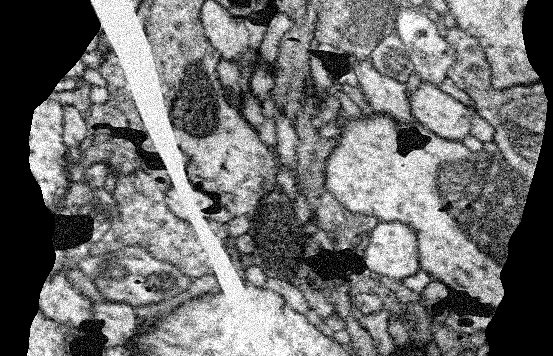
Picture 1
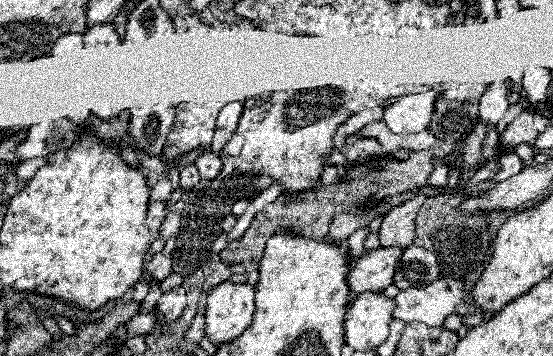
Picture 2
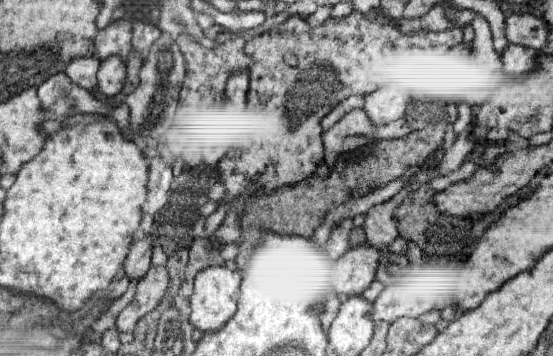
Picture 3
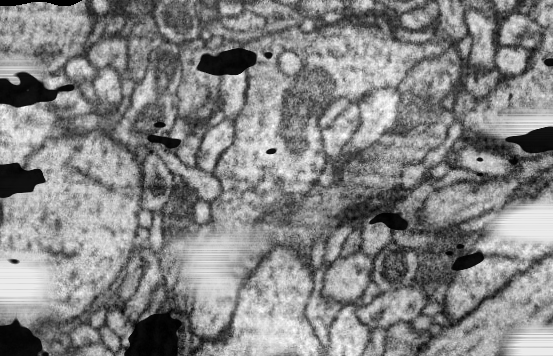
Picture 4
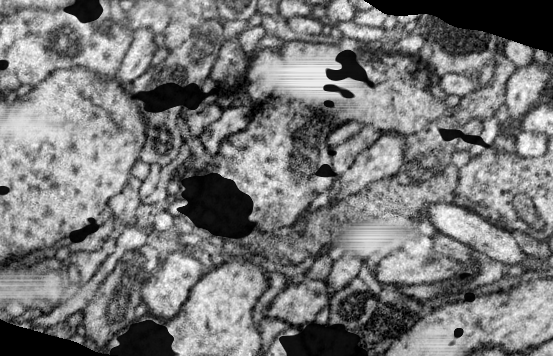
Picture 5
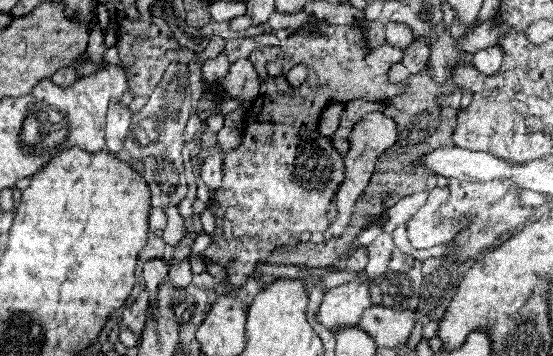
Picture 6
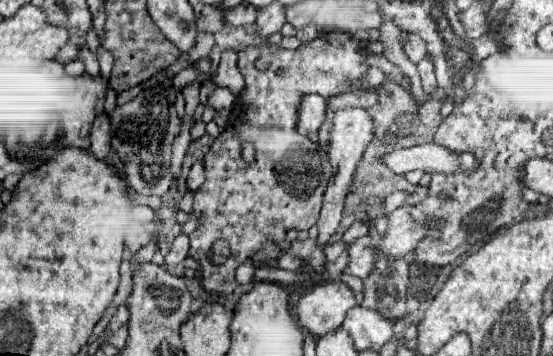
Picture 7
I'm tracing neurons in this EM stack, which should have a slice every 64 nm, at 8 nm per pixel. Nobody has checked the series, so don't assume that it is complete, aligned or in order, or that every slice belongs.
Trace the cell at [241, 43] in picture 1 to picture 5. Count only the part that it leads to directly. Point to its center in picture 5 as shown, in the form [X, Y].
[385, 158]

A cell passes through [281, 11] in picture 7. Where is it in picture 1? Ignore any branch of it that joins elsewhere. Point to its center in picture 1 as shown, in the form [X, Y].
[75, 130]

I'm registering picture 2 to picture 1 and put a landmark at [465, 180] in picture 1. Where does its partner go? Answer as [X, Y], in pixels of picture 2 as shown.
[311, 353]

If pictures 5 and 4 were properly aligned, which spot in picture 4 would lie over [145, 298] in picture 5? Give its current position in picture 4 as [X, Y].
[193, 335]

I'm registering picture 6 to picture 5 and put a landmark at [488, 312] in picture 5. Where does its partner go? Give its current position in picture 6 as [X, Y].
[533, 238]

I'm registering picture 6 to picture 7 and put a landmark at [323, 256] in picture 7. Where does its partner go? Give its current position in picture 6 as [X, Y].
[336, 260]

